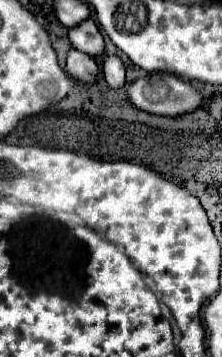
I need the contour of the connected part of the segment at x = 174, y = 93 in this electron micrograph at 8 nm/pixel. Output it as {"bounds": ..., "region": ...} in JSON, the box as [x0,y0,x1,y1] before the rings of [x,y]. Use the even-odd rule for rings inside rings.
{"bounds":[127,72,203,116],"region":[[[159,72],[135,80],[127,94],[137,108],[159,116],[179,116],[197,108],[197,102],[203,102],[203,96],[189,82]]]}

